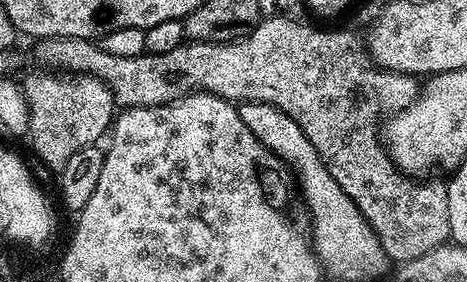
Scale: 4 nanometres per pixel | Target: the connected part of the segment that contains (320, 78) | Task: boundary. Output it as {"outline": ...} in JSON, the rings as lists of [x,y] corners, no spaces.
{"outline":[[[274,16],[268,21],[267,18],[260,20],[251,32],[236,37],[234,41],[187,41],[173,47],[173,51],[138,51],[132,57],[127,53],[110,53],[86,37],[44,37],[34,42],[35,57],[43,64],[40,66],[48,70],[88,73],[90,77],[101,79],[111,88],[116,106],[123,109],[164,105],[196,91],[212,93],[232,103],[261,101],[276,105],[293,119],[293,123],[297,123],[297,127],[301,127],[301,131],[305,131],[309,143],[317,147],[317,155],[325,163],[329,175],[333,175],[341,191],[357,203],[392,262],[412,261],[439,245],[448,244],[451,232],[446,184],[442,180],[427,181],[431,179],[420,179],[400,171],[381,140],[384,120],[414,103],[421,88],[420,82],[412,74],[395,73],[376,65],[360,34],[358,37],[347,29],[318,29],[315,25],[306,25],[307,21],[303,19]]]}

